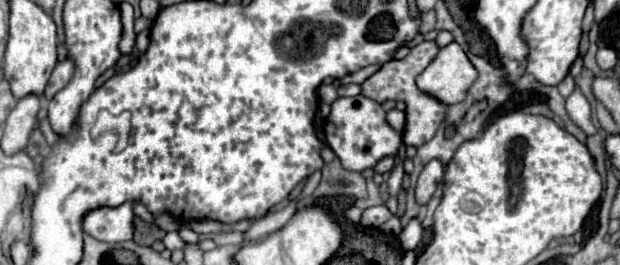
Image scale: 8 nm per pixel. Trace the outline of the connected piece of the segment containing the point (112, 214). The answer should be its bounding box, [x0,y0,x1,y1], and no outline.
[83,201,133,243]

